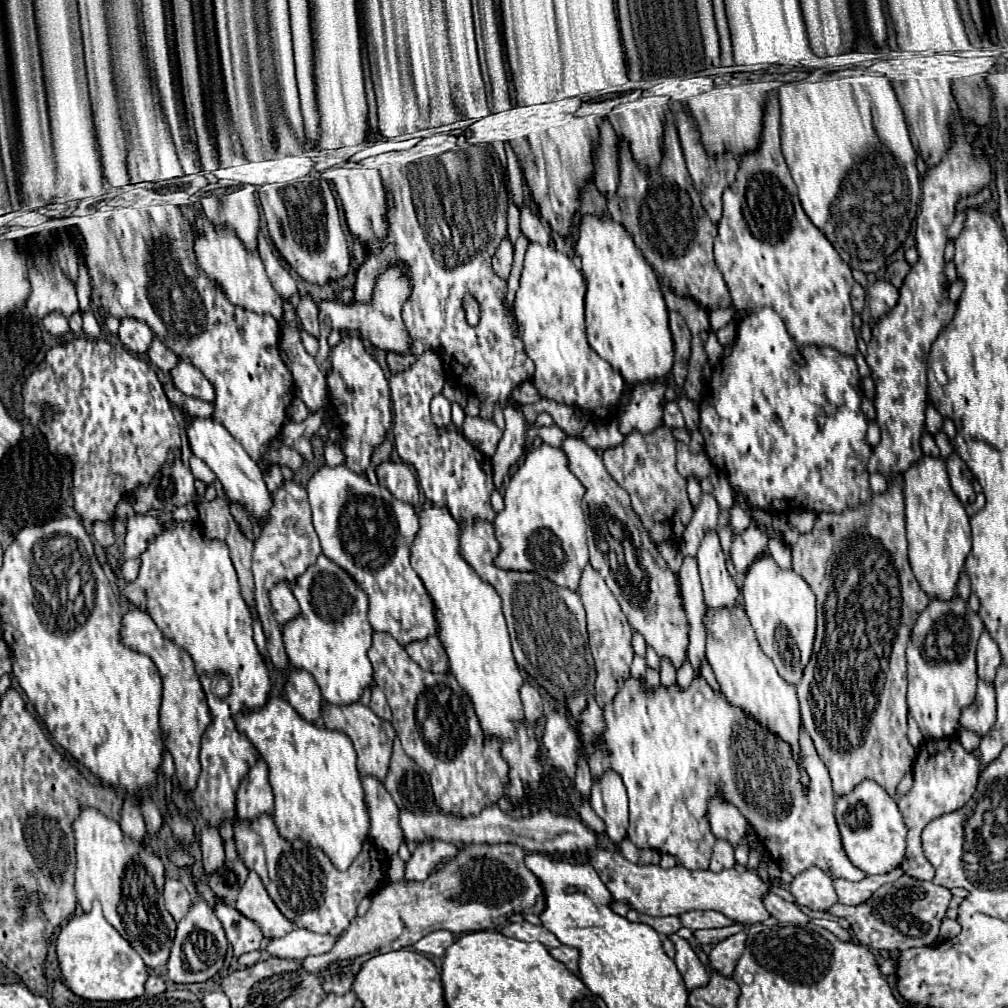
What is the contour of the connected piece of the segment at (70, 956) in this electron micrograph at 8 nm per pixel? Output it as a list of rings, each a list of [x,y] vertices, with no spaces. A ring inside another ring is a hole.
[[[94,907],[90,913],[72,917],[56,939],[56,955],[66,987],[88,1001],[124,1001],[144,995],[148,969],[130,943],[104,921],[102,909]]]

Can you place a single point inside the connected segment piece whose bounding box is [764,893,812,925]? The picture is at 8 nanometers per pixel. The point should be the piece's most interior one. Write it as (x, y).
(783, 911)

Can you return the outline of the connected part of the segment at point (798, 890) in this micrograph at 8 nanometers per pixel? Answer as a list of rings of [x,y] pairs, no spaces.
[[[810,867],[808,871],[796,875],[790,885],[790,893],[798,905],[812,911],[828,911],[838,901],[832,887],[832,877],[818,867]]]

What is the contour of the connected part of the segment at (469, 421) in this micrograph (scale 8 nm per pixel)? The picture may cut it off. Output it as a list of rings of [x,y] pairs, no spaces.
[[[466,417],[462,433],[478,451],[482,451],[488,457],[496,453],[496,445],[502,437],[502,431],[494,425],[492,419],[480,419],[480,417]]]

